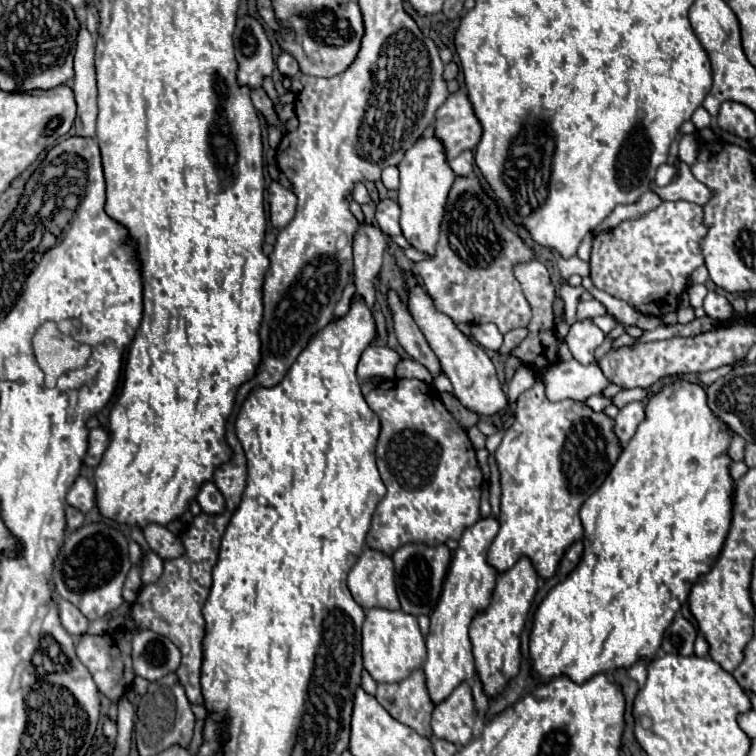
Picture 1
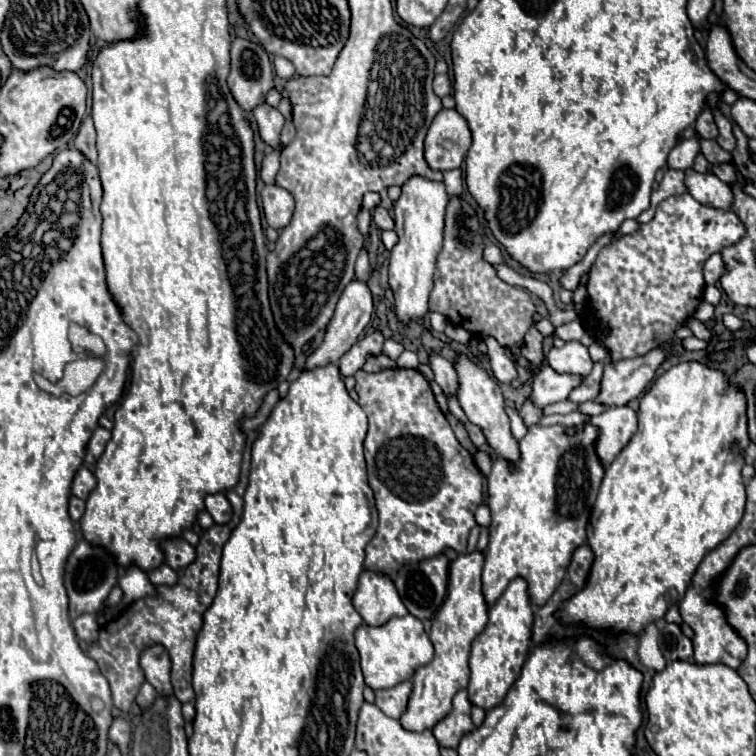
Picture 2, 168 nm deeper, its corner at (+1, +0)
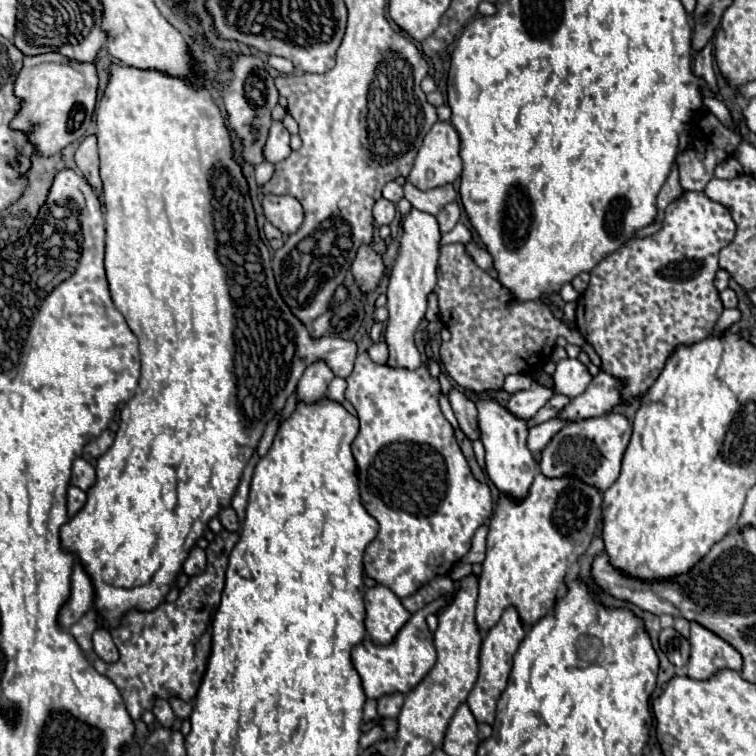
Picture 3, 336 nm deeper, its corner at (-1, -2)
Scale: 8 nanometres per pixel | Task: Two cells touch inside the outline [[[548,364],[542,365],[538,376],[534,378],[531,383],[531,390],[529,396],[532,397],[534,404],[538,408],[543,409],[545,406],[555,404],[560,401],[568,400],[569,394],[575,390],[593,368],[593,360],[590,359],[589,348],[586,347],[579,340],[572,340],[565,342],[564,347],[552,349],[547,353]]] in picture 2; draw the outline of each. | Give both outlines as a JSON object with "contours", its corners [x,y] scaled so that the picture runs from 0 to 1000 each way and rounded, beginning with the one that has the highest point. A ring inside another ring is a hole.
{"contours":[[[[766,450],[747,452],[743,460],[730,459],[724,468],[724,483],[728,483],[735,492],[775,499],[784,487],[779,460]]],[[[717,483],[713,491],[712,497],[702,507],[704,519],[700,524],[716,541],[743,529],[751,529],[757,516],[767,511],[774,501],[765,495],[735,492],[728,483]]]]}

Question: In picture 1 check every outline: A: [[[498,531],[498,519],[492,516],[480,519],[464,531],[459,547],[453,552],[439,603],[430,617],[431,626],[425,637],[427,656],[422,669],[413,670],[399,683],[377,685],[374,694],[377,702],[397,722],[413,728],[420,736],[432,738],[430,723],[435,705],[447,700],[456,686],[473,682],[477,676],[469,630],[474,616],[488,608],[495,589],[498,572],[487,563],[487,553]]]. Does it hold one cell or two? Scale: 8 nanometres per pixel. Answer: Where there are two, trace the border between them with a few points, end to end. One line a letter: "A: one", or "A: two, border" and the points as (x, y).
A: two, border (422, 669), (428, 697), (434, 705)

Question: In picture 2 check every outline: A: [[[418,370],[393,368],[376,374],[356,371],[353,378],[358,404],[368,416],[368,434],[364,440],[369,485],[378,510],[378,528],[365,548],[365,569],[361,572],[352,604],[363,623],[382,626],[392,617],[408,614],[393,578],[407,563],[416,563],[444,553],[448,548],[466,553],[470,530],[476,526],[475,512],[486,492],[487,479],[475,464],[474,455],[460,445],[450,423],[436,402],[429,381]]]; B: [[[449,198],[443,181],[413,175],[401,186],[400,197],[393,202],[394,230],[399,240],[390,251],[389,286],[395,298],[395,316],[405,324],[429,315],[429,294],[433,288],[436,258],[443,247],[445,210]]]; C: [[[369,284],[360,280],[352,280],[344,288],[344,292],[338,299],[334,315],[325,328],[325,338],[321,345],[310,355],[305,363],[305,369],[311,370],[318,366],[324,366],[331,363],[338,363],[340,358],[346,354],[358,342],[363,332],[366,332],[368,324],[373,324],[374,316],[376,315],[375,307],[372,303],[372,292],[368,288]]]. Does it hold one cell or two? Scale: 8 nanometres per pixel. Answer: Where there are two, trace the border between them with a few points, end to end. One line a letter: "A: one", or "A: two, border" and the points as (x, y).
A: two, border (365, 569), (369, 568), (385, 573), (392, 579)
B: one
C: one

